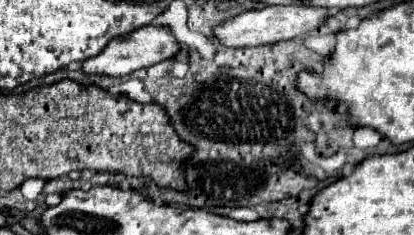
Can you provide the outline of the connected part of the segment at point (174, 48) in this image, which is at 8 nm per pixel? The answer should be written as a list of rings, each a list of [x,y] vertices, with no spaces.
[[[146,26],[146,28],[140,28],[138,32],[132,32],[130,36],[112,40],[106,50],[102,50],[98,56],[94,56],[94,60],[82,62],[82,70],[86,74],[106,74],[106,76],[122,78],[122,76],[130,76],[132,72],[136,72],[140,68],[148,68],[158,62],[170,60],[178,52],[180,52],[180,42],[176,40],[176,36],[170,32],[168,26]]]

